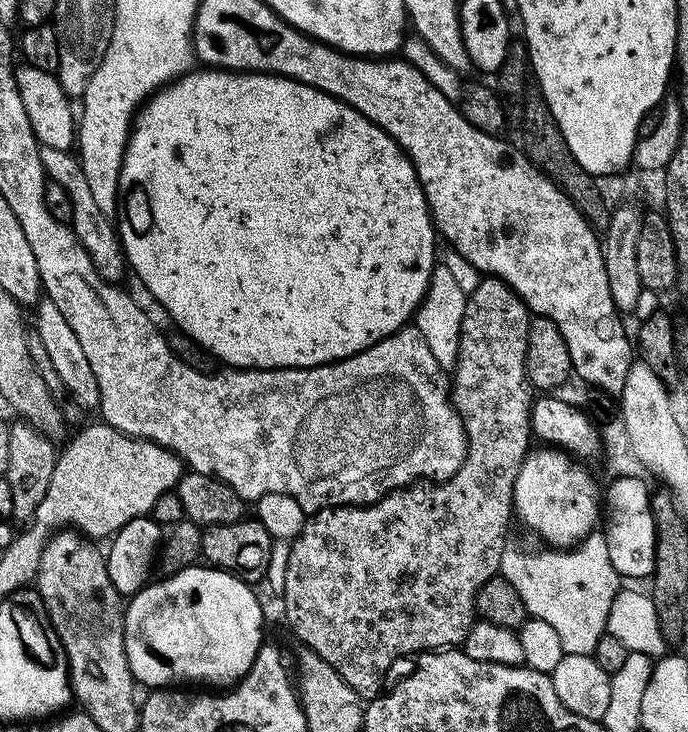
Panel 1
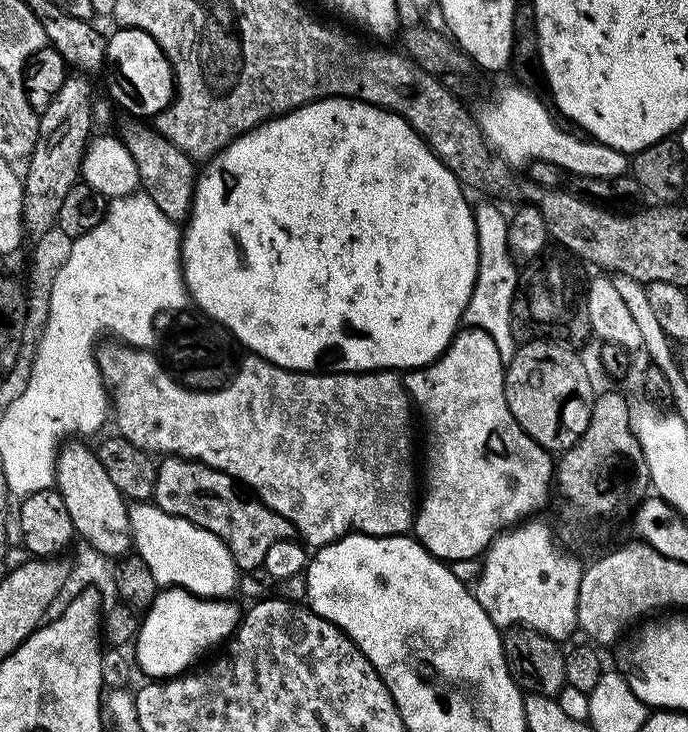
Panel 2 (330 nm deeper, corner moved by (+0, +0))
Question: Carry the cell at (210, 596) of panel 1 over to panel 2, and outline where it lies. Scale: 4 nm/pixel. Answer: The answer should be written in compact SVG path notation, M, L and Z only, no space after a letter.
M165 588L156 593L153 602L143 613L136 633L135 667L145 672L152 680L166 680L183 676L203 652L219 649L236 631L242 615L241 609L232 605L231 599L203 600L181 588Z

